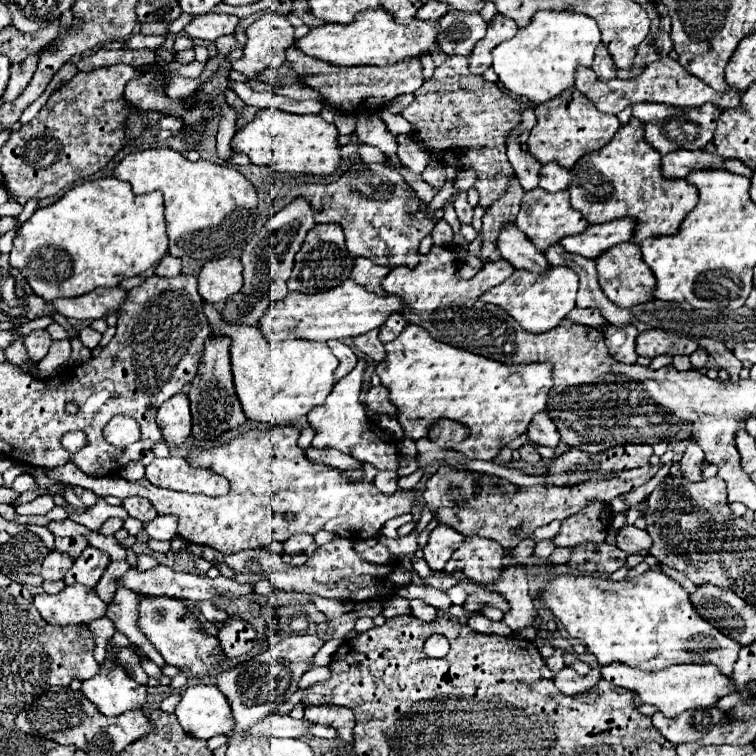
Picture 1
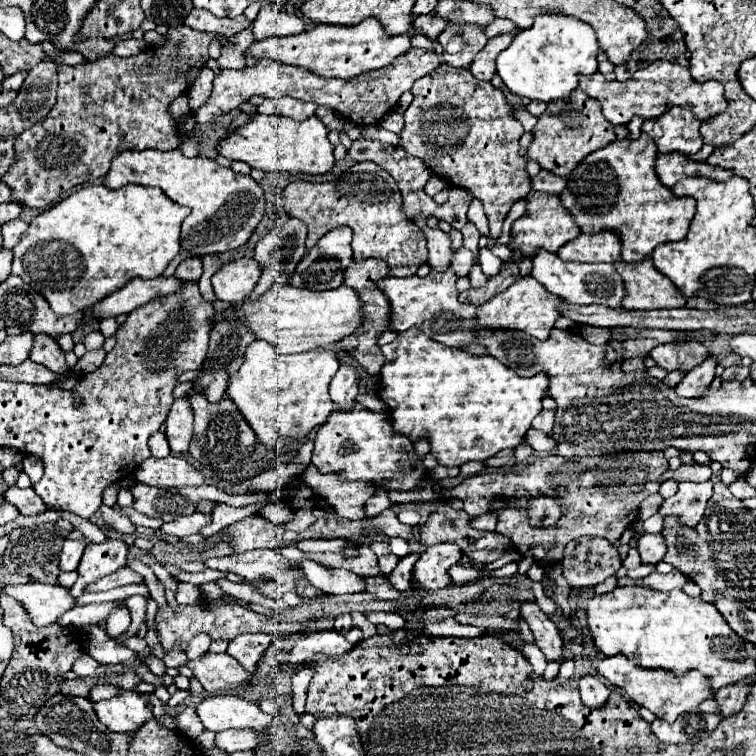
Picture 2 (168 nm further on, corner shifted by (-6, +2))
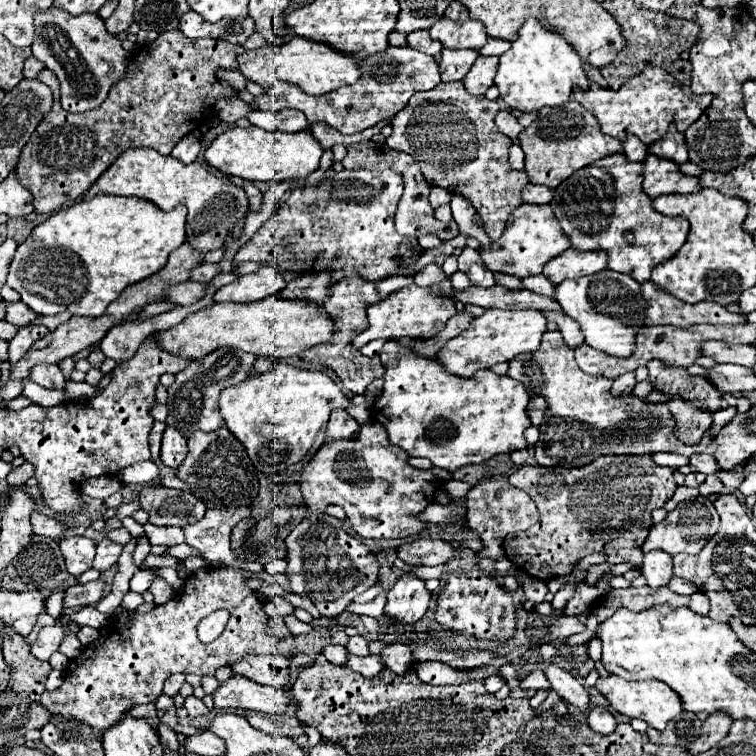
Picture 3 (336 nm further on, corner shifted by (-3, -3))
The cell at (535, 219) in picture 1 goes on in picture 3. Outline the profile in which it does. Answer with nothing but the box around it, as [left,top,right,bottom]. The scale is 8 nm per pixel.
[481,203,571,279]

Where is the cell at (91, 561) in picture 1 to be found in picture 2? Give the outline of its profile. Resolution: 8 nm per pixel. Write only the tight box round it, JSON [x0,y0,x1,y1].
[70,538,128,598]

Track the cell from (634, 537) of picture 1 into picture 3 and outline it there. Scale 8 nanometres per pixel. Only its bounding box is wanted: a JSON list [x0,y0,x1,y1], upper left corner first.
[641,549,673,589]

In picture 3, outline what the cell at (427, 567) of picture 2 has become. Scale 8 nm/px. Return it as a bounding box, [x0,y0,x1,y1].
[385,573,431,629]

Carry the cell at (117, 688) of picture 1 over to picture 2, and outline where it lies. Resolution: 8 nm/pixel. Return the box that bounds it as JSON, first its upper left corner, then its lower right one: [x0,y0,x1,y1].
[94,690,152,734]

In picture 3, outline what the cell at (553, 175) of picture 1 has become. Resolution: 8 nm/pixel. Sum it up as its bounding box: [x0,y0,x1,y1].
[523,183,553,203]

